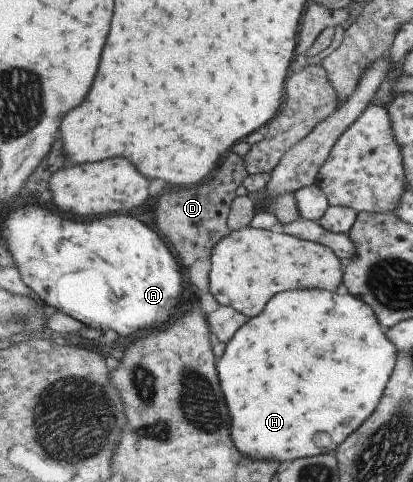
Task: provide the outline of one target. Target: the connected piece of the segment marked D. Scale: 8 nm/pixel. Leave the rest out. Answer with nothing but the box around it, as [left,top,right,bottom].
[156,152,249,268]

